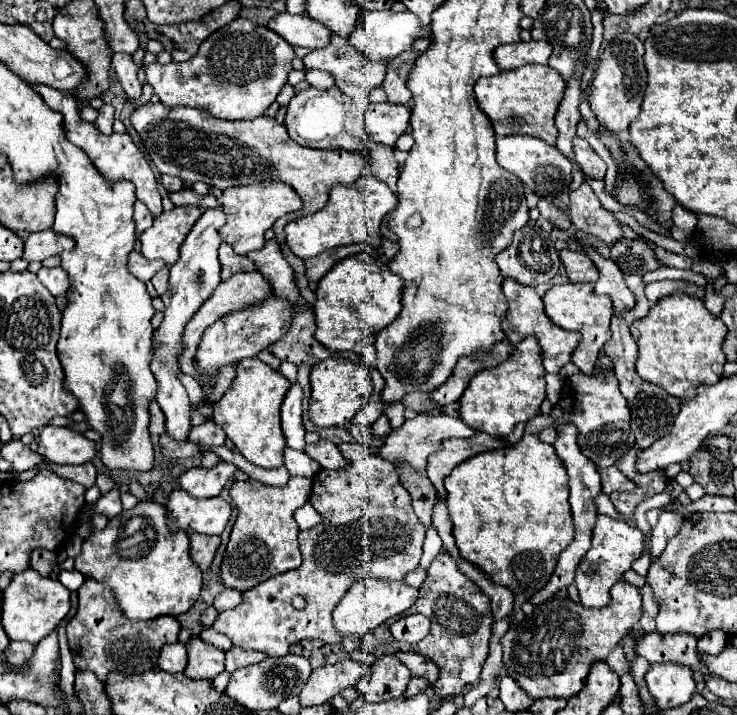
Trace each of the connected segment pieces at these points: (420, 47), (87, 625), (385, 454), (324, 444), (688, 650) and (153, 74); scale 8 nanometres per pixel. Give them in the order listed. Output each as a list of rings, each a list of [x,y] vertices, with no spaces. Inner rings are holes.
[[[417,40],[409,52],[403,52],[401,56],[393,58],[387,68],[387,78],[383,82],[383,90],[387,92],[387,100],[393,104],[405,104],[411,106],[411,96],[407,88],[407,76],[413,70],[413,64],[421,52],[429,50],[431,40]]]
[[[87,578],[79,592],[77,616],[67,624],[67,638],[71,656],[77,670],[93,672],[101,682],[107,680],[111,672],[121,672],[123,676],[143,674],[157,668],[159,650],[165,644],[177,642],[179,622],[169,616],[159,616],[145,622],[135,622],[125,618],[117,610],[109,584]]]
[[[417,414],[415,418],[405,420],[401,428],[391,430],[391,434],[385,438],[385,444],[379,450],[379,456],[391,460],[393,464],[409,462],[415,470],[425,472],[427,458],[433,452],[437,452],[437,448],[441,448],[441,440],[453,438],[453,436],[455,438],[469,438],[473,434],[475,434],[475,430],[469,428],[461,418],[453,418],[449,414],[437,414],[437,416],[433,416],[433,414]]]
[[[319,440],[315,444],[307,444],[305,454],[327,470],[339,470],[347,464],[347,460],[341,456],[339,448],[331,440]]]
[[[651,632],[651,634],[645,634],[643,640],[639,640],[635,650],[639,656],[649,660],[651,664],[653,662],[677,662],[677,664],[691,666],[693,671],[699,671],[703,675],[710,674],[699,660],[697,636]]]
[[[235,18],[201,44],[197,56],[185,62],[185,70],[179,62],[155,62],[149,64],[145,72],[147,82],[163,104],[207,108],[223,120],[253,120],[267,112],[279,90],[287,84],[293,58],[293,46],[273,30],[255,26],[245,18]]]

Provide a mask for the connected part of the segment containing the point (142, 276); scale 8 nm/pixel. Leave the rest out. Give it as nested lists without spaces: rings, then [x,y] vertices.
[[[131,252],[129,256],[129,272],[143,282],[151,280],[153,274],[157,274],[161,268],[165,268],[163,260],[147,260],[141,252]]]

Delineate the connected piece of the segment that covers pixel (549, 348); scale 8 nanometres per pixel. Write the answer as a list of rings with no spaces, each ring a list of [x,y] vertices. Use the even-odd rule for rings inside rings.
[[[505,280],[503,282],[503,294],[509,302],[509,306],[513,308],[513,316],[507,316],[503,320],[503,332],[507,336],[507,340],[511,344],[519,344],[523,338],[527,336],[535,336],[543,348],[543,366],[547,372],[551,374],[557,374],[561,372],[561,368],[571,360],[571,354],[573,350],[577,348],[581,336],[577,332],[571,332],[571,330],[563,330],[559,326],[555,326],[547,316],[545,316],[545,310],[543,310],[543,300],[541,296],[537,294],[535,288],[529,288],[529,286],[523,286],[523,284],[517,284],[515,280]]]

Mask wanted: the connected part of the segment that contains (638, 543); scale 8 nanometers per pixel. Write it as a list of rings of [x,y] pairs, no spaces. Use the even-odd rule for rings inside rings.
[[[599,514],[597,524],[593,528],[593,546],[579,562],[577,574],[575,574],[575,586],[579,590],[581,604],[587,608],[607,606],[611,600],[609,590],[613,588],[617,578],[631,568],[633,560],[641,556],[641,550],[643,550],[643,534],[639,528],[631,528],[621,520]]]

